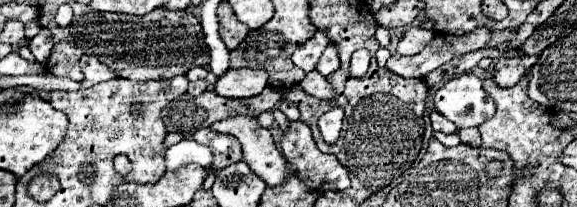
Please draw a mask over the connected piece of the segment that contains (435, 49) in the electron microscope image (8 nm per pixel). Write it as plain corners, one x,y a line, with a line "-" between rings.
426,20
422,24
422,28
428,28
434,32
434,38
430,40
430,44
414,56
392,54
386,62
386,68
390,72
394,72
402,78
424,78
426,74
430,74
438,66
446,64
454,56
486,48
488,40
490,40
490,30
486,26
480,26
478,30
464,34
464,36
452,36
452,34
436,32
434,22
430,22
430,20

